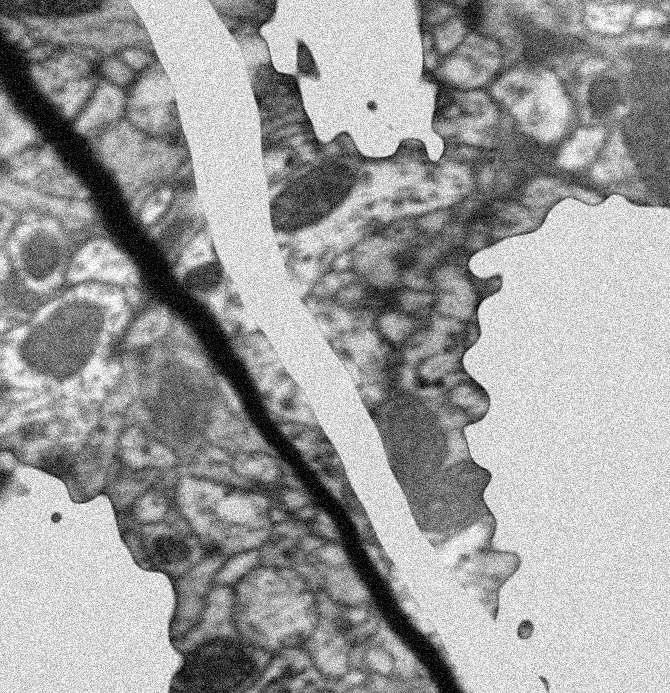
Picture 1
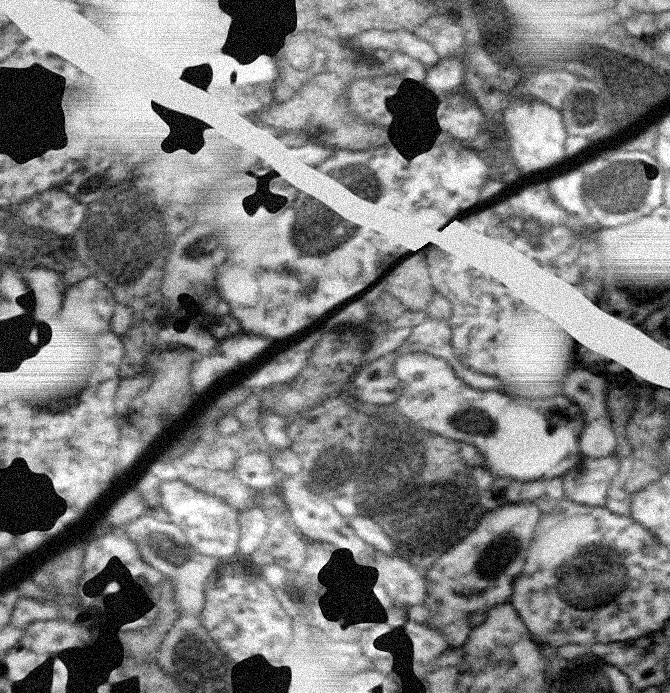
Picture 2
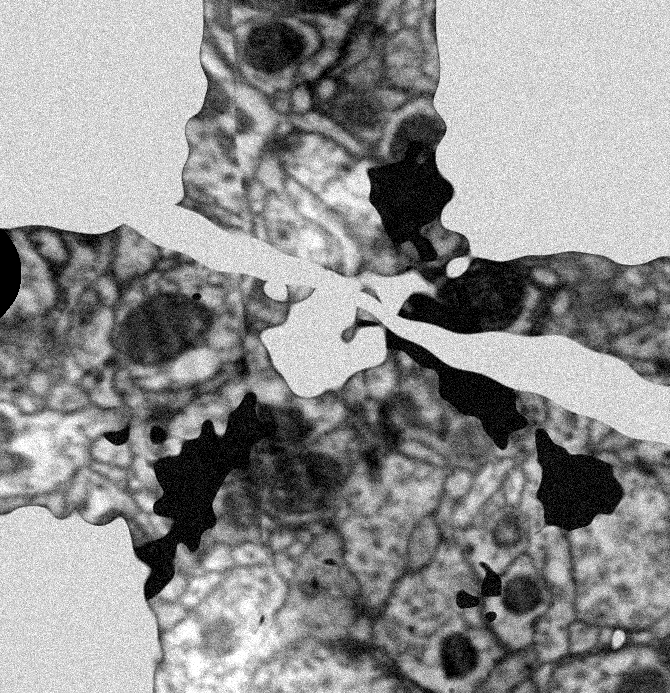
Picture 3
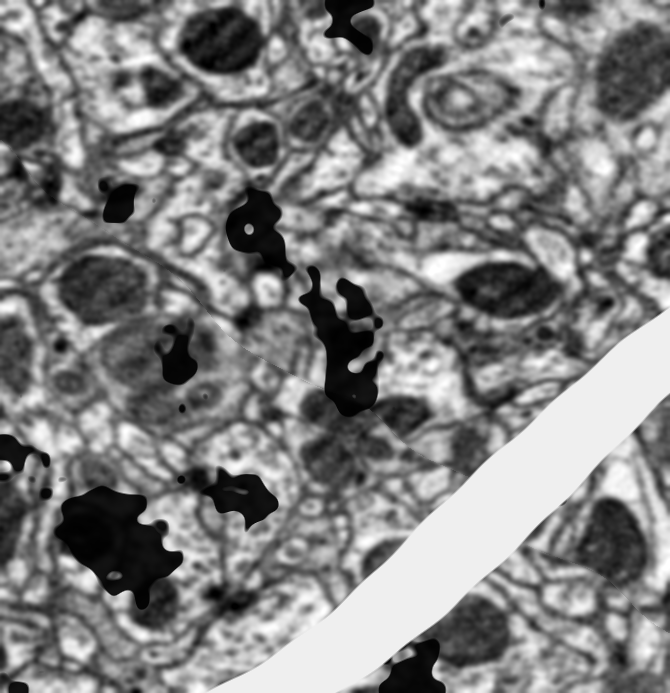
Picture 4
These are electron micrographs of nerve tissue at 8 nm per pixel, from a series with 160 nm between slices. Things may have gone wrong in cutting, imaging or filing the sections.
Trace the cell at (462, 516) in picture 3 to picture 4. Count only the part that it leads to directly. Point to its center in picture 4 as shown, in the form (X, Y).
(138, 444)

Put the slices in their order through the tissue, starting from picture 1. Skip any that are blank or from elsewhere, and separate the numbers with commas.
1, 2, 3, 4

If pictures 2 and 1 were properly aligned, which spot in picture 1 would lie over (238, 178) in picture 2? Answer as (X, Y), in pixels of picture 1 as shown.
(176, 185)

